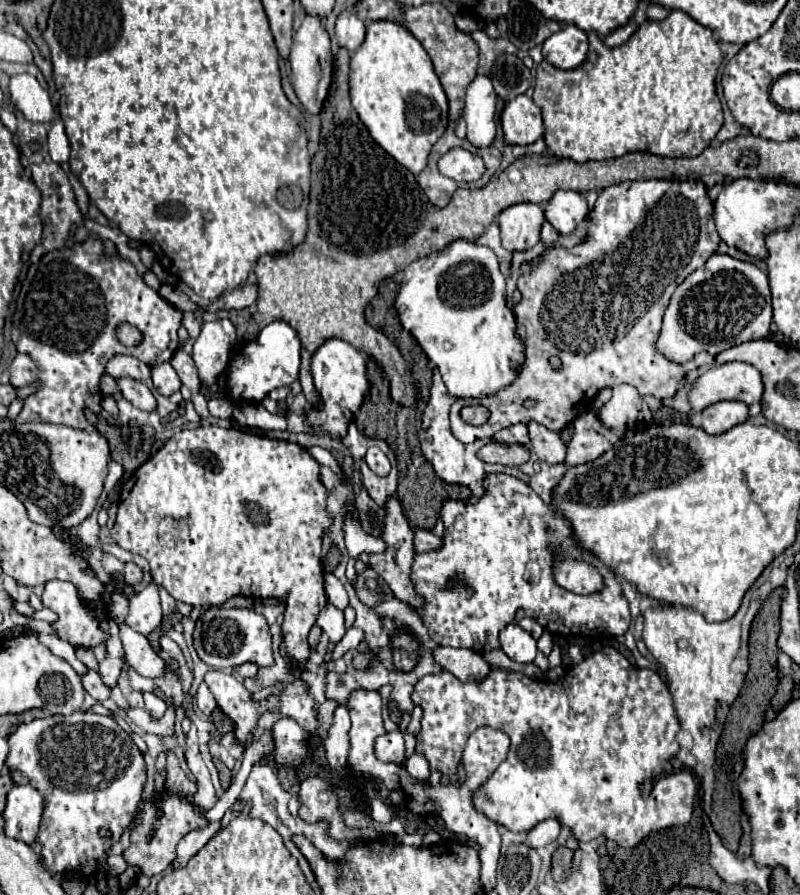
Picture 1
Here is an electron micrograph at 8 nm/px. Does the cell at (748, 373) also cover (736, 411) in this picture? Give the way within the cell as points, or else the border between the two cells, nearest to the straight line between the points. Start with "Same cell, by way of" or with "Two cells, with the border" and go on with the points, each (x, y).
Two cells, with the border (698, 416), (709, 405), (726, 400), (742, 401), (749, 406)

